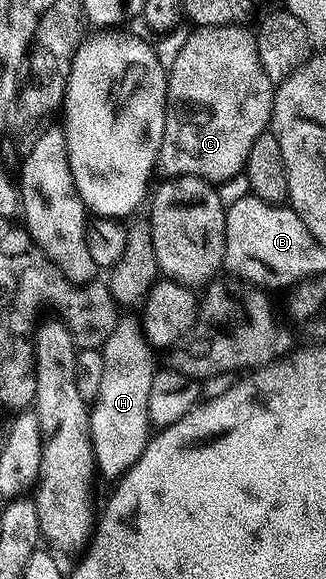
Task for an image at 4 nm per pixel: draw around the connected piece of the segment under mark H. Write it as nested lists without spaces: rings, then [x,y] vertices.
[[[119,317],[112,336],[102,347],[104,376],[100,379],[100,392],[95,396],[90,412],[90,439],[94,461],[99,475],[117,480],[129,470],[144,452],[152,437],[148,416],[148,392],[152,392],[155,347],[151,346],[137,317]]]

